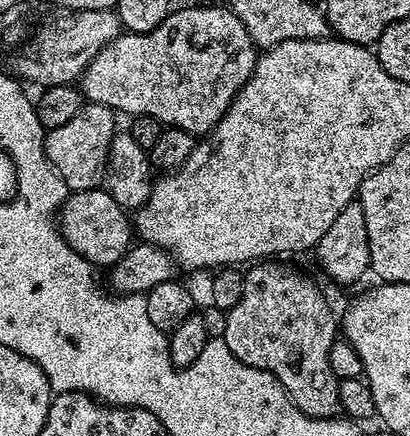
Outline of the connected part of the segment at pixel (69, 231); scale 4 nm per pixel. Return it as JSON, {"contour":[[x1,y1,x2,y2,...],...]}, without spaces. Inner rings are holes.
{"contour":[[106,188,94,190,77,190,68,197,59,208,57,215,59,232,85,260,89,260,96,268,110,268,127,255,133,245,133,222,128,211,123,209]]}

